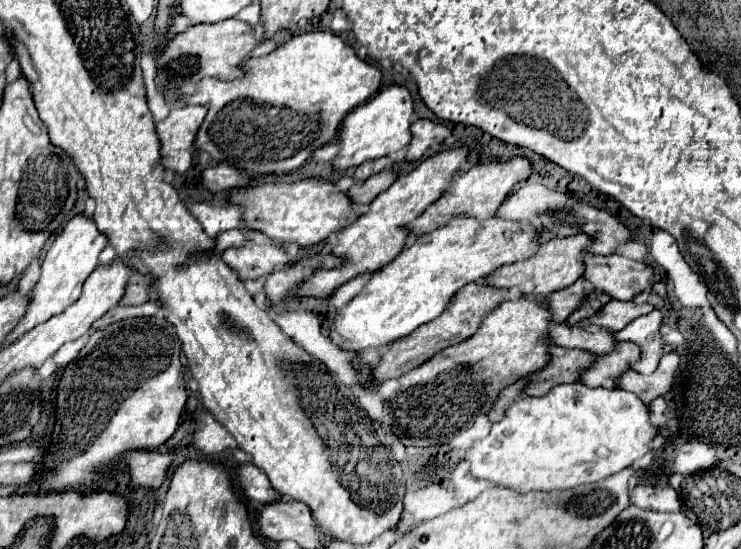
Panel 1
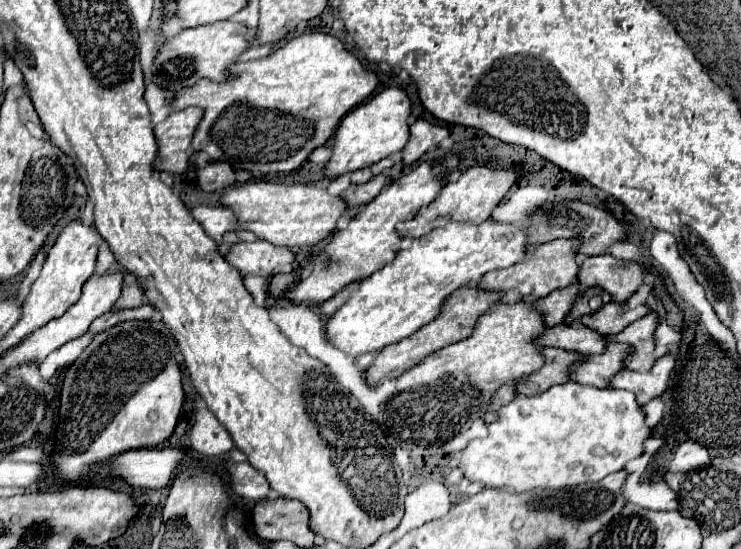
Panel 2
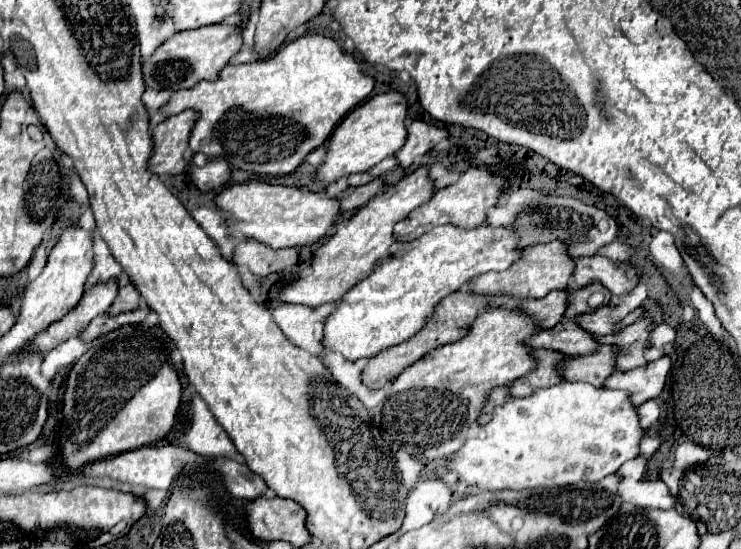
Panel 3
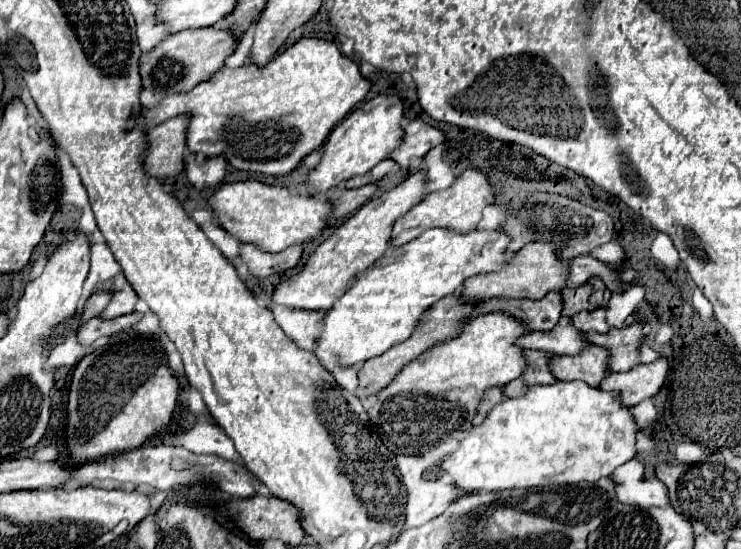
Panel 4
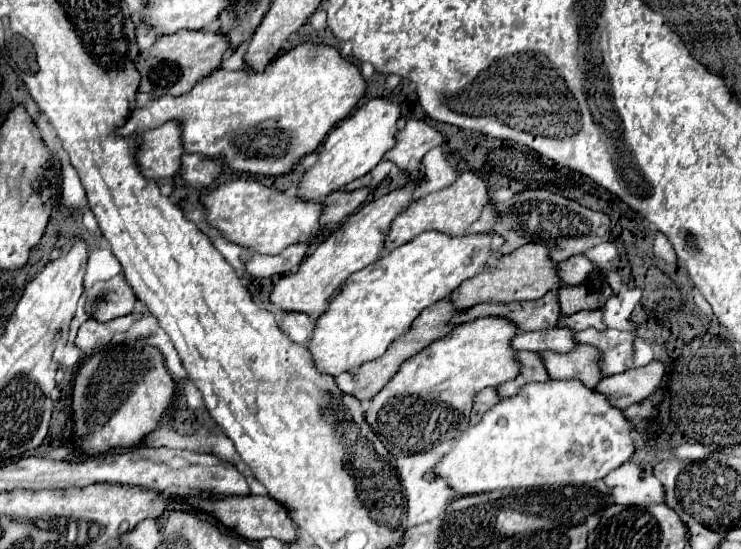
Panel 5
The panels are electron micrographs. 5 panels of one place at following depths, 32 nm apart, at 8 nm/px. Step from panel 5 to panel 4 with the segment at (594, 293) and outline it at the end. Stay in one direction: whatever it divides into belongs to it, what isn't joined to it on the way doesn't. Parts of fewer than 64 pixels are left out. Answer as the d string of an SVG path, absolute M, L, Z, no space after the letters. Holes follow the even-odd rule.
M590 278L588 284L578 288L562 288L562 316L574 316L582 310L594 310L600 306L606 306L610 300L610 290L600 278ZM596 296L596 298L594 298Z

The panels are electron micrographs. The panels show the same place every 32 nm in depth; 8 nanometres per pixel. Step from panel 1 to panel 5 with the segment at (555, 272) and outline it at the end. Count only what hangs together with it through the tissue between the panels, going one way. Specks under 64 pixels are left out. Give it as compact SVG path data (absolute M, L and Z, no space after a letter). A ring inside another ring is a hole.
M530 242L530 244L516 248L512 254L502 256L500 260L496 260L496 264L488 266L488 270L484 270L484 272L476 274L474 278L466 280L464 284L460 284L460 288L456 288L450 294L450 300L456 310L458 308L468 310L468 308L472 308L476 304L484 304L484 302L508 304L508 302L538 300L548 290L556 290L556 288L560 288L560 284L554 278L554 262L548 258L548 248L542 244Z

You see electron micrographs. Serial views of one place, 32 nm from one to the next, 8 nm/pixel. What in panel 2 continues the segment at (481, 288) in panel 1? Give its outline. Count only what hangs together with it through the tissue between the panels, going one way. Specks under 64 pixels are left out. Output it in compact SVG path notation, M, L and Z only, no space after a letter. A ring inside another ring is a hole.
M464 286L458 292L452 292L452 296L448 296L448 300L444 300L438 316L432 322L428 322L424 328L420 328L408 340L402 340L400 344L392 344L388 348L382 348L376 354L372 364L366 368L366 376L364 376L366 384L374 388L374 386L380 386L384 380L398 378L402 372L406 372L408 368L412 368L414 364L424 360L424 356L430 356L432 352L448 346L448 344L460 342L462 338L470 336L478 316L482 316L482 312L492 308L500 296L502 296L500 292L496 292L496 294L494 292L480 292L474 286Z

